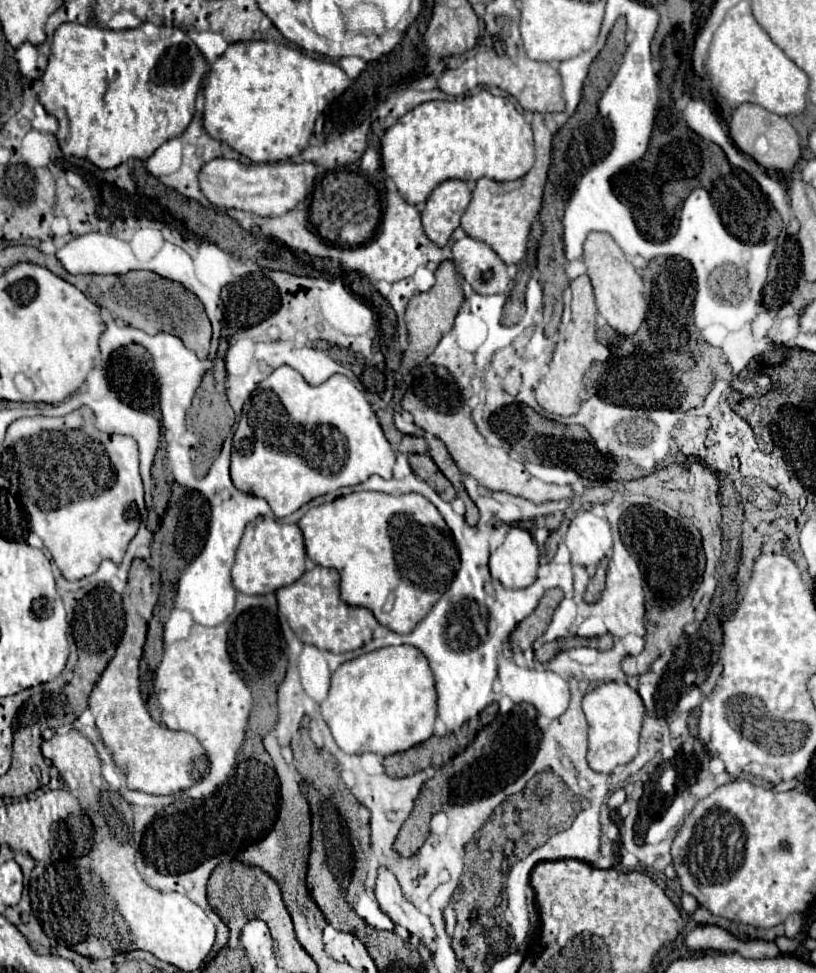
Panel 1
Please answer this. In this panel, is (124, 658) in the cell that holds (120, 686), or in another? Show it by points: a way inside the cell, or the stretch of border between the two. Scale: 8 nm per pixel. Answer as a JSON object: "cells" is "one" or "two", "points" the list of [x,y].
{"cells":"one","points":[[120,681]]}

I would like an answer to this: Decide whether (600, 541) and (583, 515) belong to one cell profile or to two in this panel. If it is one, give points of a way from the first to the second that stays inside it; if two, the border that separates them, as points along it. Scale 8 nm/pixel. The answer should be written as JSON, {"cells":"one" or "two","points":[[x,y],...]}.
{"cells":"one","points":[[587,530]]}

